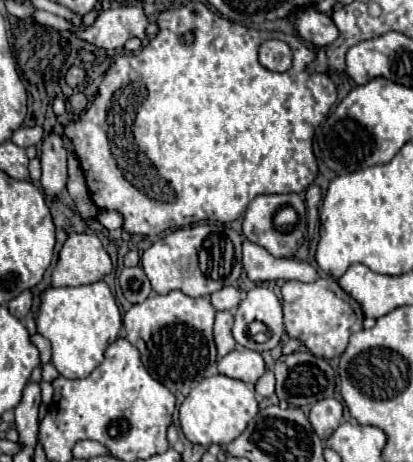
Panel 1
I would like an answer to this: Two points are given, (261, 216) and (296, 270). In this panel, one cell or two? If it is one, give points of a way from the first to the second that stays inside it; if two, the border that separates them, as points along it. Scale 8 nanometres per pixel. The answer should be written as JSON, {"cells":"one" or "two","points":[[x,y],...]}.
{"cells":"two","points":[[244,239],[262,246],[275,258],[291,259],[297,256]]}

